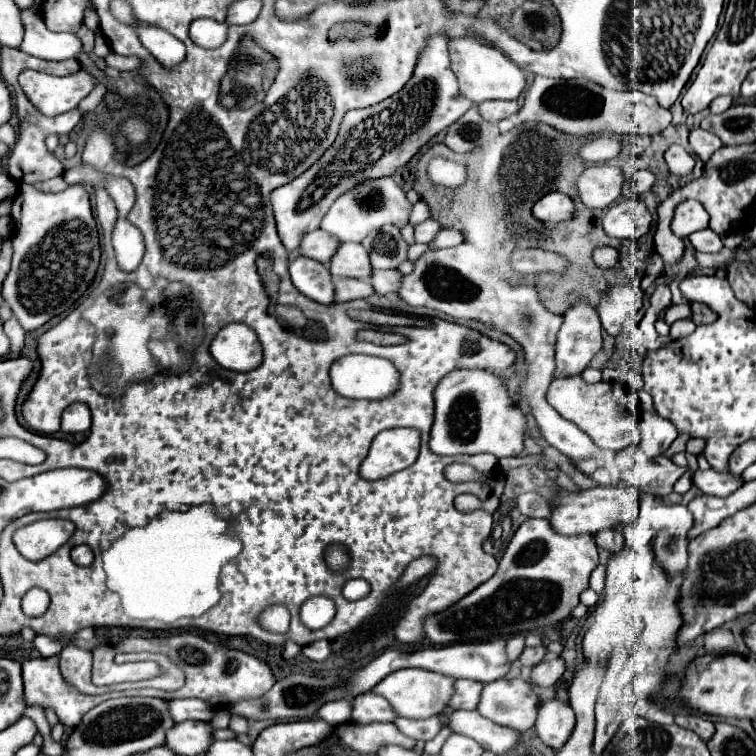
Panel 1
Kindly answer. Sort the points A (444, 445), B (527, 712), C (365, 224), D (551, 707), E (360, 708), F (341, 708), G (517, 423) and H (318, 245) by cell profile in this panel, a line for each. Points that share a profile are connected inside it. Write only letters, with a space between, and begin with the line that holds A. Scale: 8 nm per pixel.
A G
B
C
D
E
F
H

